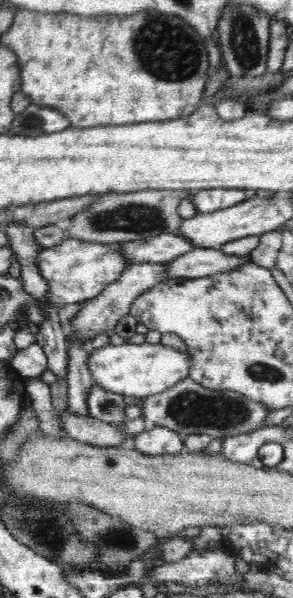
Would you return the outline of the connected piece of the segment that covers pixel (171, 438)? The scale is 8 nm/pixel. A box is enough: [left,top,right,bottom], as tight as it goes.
[129,427,185,456]

